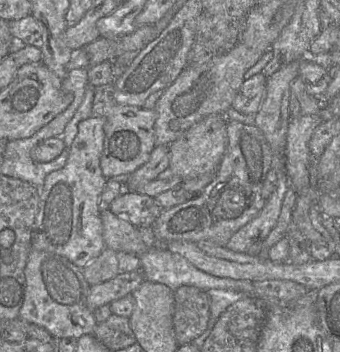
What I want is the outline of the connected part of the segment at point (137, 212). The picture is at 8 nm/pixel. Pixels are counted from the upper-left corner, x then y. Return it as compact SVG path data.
M124 190L114 199L109 210L137 228L148 228L154 225L163 209L154 197Z

